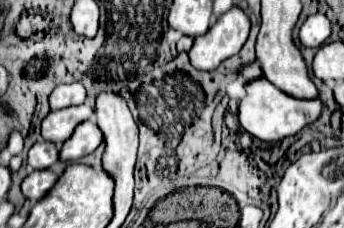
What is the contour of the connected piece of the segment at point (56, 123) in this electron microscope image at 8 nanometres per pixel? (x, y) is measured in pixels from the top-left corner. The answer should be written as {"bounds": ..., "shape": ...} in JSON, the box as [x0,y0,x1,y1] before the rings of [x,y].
{"bounds":[40,103,92,147],"shape":[[[86,103],[76,107],[66,107],[60,111],[50,111],[42,121],[42,131],[40,131],[42,139],[52,141],[60,147],[74,133],[76,125],[90,119],[90,115],[92,115],[92,107]]]}

